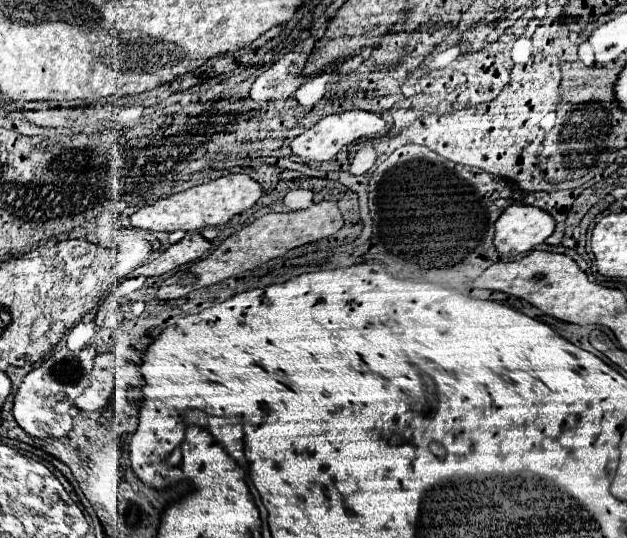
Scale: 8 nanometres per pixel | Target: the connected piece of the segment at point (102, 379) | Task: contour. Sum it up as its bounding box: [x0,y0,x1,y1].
[76,354,114,412]

